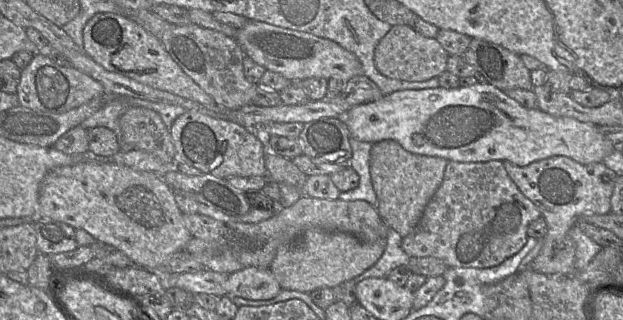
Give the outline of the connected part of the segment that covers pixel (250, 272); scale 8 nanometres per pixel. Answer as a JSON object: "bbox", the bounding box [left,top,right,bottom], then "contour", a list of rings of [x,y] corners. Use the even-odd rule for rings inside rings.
{"bbox":[225,267,281,300],"contour":[[[244,267],[228,275],[225,296],[266,300],[276,297],[281,290],[270,268]]]}

